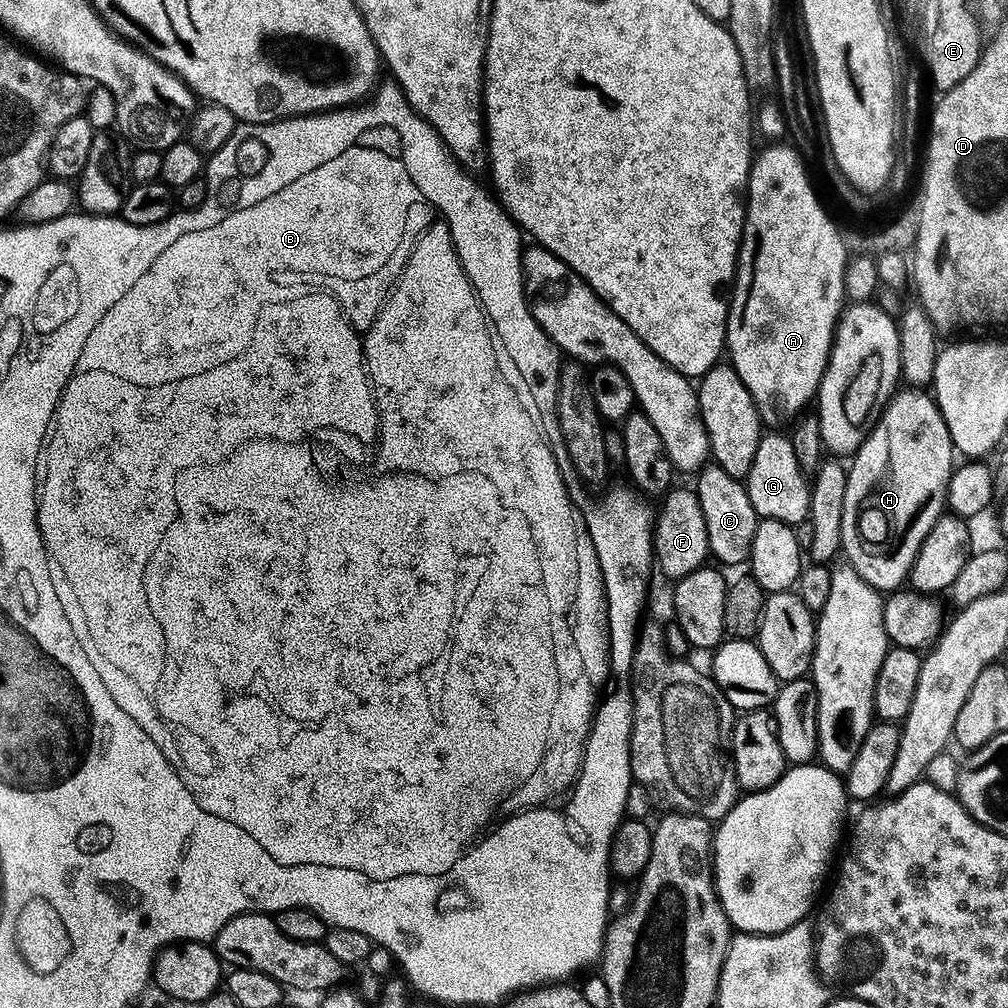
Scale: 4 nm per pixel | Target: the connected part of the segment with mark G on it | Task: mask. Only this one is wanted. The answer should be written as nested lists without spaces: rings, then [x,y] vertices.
[[[768,432],[761,437],[744,485],[759,519],[782,521],[784,524],[795,526],[807,519],[811,489],[796,460],[789,437],[780,434],[782,433]]]

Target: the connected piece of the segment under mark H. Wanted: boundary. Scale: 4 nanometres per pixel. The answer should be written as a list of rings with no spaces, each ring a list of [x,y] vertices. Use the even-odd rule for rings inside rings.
[[[903,390],[897,391],[892,399],[884,406],[878,422],[872,427],[867,438],[862,442],[862,446],[851,457],[850,467],[848,468],[848,481],[846,482],[846,502],[842,506],[842,542],[840,543],[843,555],[848,555],[847,563],[867,582],[871,588],[876,589],[881,594],[895,592],[909,579],[912,571],[912,563],[930,530],[938,523],[942,513],[946,508],[948,498],[948,483],[952,477],[954,467],[954,449],[950,430],[946,430],[946,422],[938,410],[935,399],[924,390]]]

